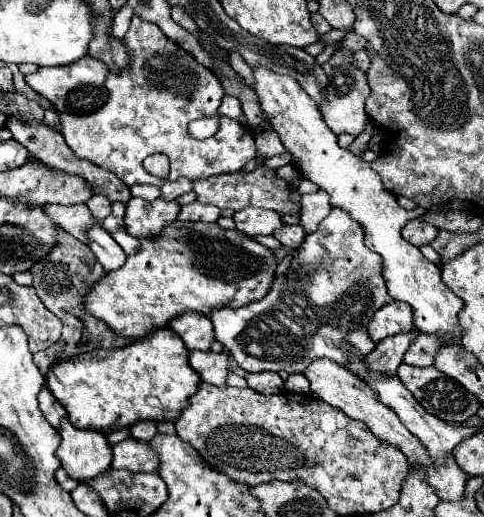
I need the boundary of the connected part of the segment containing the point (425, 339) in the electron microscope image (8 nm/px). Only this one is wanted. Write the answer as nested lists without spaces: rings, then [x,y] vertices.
[[[419,333],[411,341],[411,345],[409,345],[409,349],[407,349],[405,357],[403,357],[403,363],[415,365],[415,367],[431,367],[433,361],[435,361],[437,351],[443,345],[447,345],[447,343],[443,343],[437,335],[433,335],[433,333]]]

